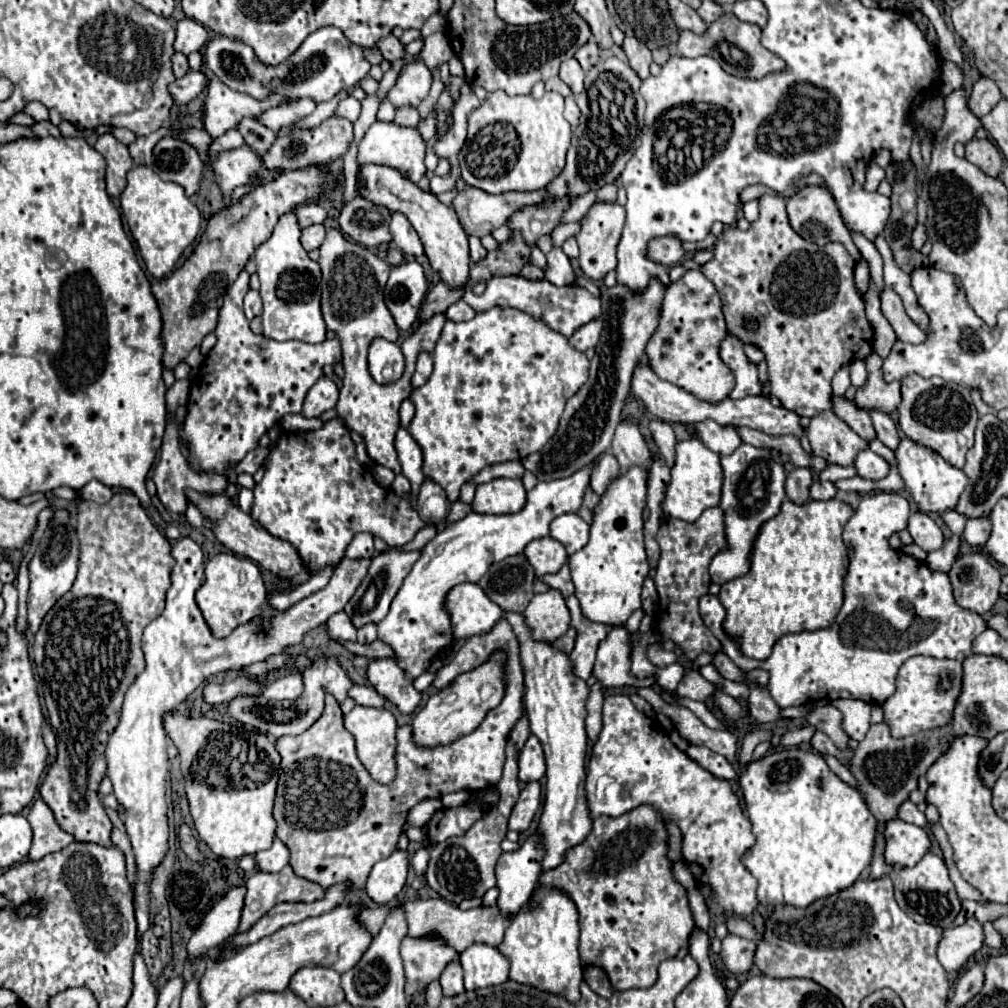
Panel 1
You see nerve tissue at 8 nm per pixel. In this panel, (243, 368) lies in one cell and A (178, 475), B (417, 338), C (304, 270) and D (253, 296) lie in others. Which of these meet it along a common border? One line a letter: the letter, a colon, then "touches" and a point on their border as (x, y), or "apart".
A: touches (201, 471)
B: touches (341, 348)
C: touches (292, 339)
D: touches (243, 306)

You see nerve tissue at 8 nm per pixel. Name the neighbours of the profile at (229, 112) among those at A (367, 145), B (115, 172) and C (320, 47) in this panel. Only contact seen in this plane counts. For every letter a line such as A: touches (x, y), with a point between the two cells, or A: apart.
A: apart
B: apart
C: touches (246, 92)

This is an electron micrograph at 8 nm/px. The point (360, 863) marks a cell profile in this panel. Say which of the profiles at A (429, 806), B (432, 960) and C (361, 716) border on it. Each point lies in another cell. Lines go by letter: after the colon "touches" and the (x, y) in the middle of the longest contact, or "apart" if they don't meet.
A: touches (413, 807)
B: apart
C: touches (364, 765)

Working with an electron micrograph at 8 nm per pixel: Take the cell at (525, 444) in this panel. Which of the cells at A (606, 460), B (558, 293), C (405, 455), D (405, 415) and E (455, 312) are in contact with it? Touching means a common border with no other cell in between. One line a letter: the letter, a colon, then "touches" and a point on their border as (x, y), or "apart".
A: apart
B: touches (532, 317)
C: touches (419, 450)
D: touches (414, 411)
E: touches (461, 321)

